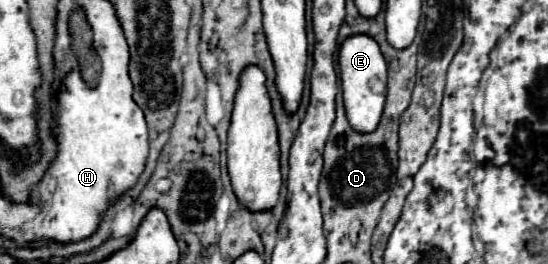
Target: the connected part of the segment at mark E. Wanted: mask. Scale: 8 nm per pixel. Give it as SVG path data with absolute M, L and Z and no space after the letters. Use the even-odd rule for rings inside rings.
M350 35L340 45L338 65L340 65L340 79L342 79L342 93L344 93L344 107L346 107L348 123L360 133L374 131L382 117L382 109L386 101L386 69L388 69L378 43L370 39L370 35ZM372 81L382 81L384 91L382 93L374 91L370 87Z

